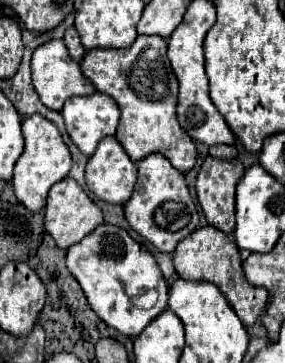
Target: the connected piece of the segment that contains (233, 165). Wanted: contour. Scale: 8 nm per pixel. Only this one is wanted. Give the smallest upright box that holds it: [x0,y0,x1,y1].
[197,156,243,234]

